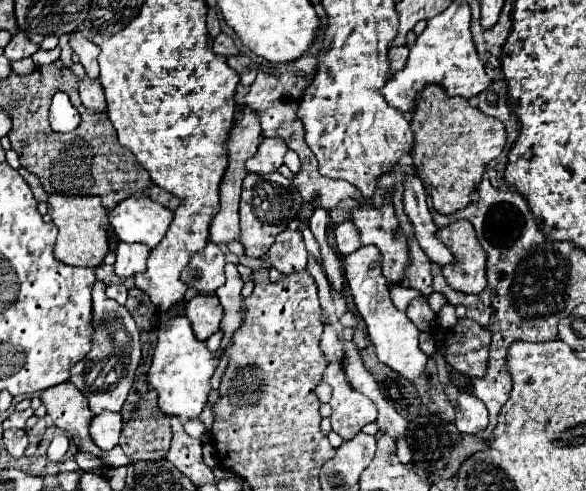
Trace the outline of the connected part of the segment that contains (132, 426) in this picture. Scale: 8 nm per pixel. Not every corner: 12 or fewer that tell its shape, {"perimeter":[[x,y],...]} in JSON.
{"perimeter":[[148,389],[124,425],[132,461],[166,459],[170,417]]}

